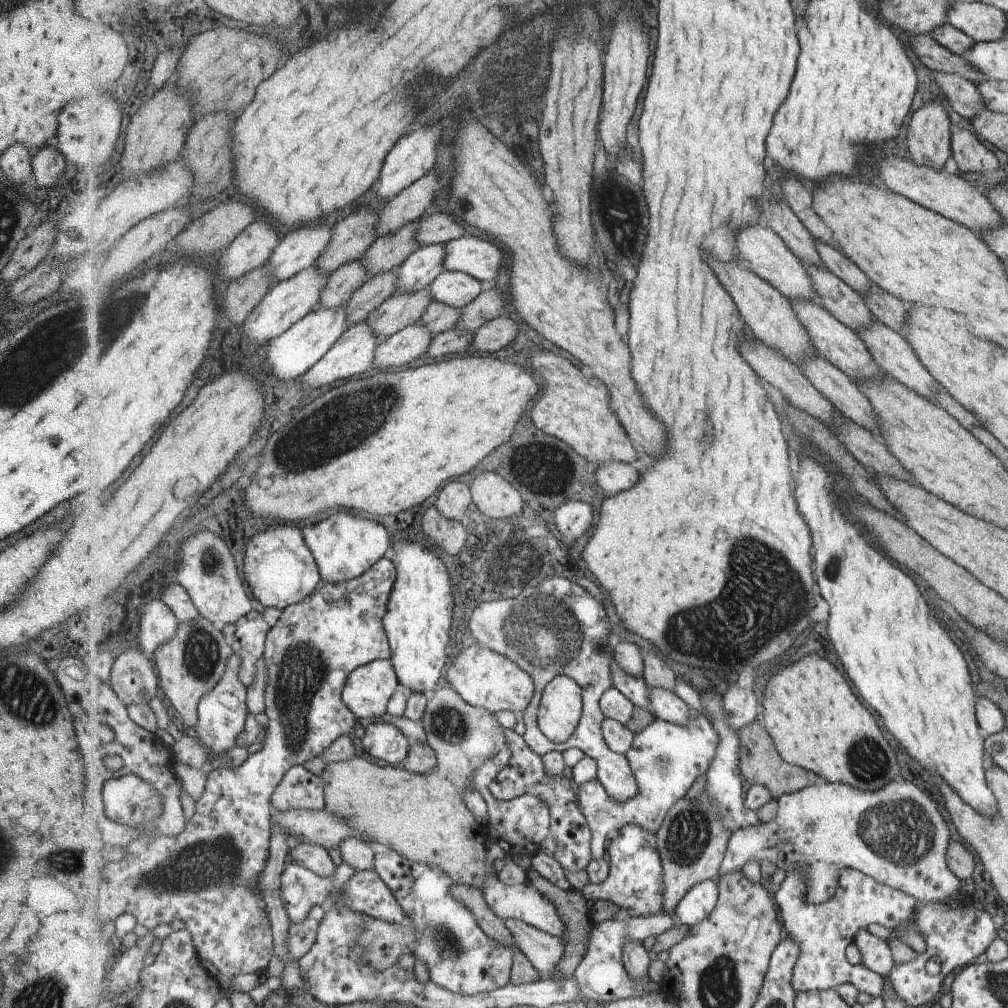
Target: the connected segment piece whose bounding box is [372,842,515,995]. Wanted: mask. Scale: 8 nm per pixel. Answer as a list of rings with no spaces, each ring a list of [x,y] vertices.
[[[372,842],[375,848],[374,870],[391,887],[418,934],[415,956],[425,962],[431,980],[460,995],[489,993],[511,983],[513,950],[493,948],[474,914],[452,893],[453,879],[439,867],[405,858],[391,847]]]

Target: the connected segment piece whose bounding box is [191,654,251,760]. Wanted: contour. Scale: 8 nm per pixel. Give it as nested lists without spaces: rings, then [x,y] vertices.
[[[235,655],[230,658],[225,676],[213,690],[210,690],[198,706],[198,724],[191,731],[204,743],[209,755],[224,760],[225,752],[236,745],[237,737],[246,728],[250,717],[250,706],[247,701],[247,687],[243,684],[240,676],[237,676],[241,666],[241,660]]]

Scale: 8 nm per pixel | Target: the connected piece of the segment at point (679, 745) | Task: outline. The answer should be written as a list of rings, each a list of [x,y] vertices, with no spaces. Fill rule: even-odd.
[[[691,707],[690,724],[678,725],[655,717],[655,720],[634,734],[634,741],[626,754],[640,788],[639,794],[626,803],[611,798],[606,787],[597,778],[578,786],[578,806],[584,812],[592,830],[592,856],[607,856],[611,834],[620,834],[625,825],[639,825],[657,834],[666,821],[667,813],[695,784],[701,774],[707,774],[711,761],[718,753],[720,736],[703,711]]]

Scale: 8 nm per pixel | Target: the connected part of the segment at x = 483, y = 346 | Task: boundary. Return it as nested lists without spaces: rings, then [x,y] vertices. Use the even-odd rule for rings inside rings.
[[[501,314],[475,332],[472,350],[494,354],[507,344],[511,344],[519,332],[521,332],[519,322],[513,320],[511,316]]]

